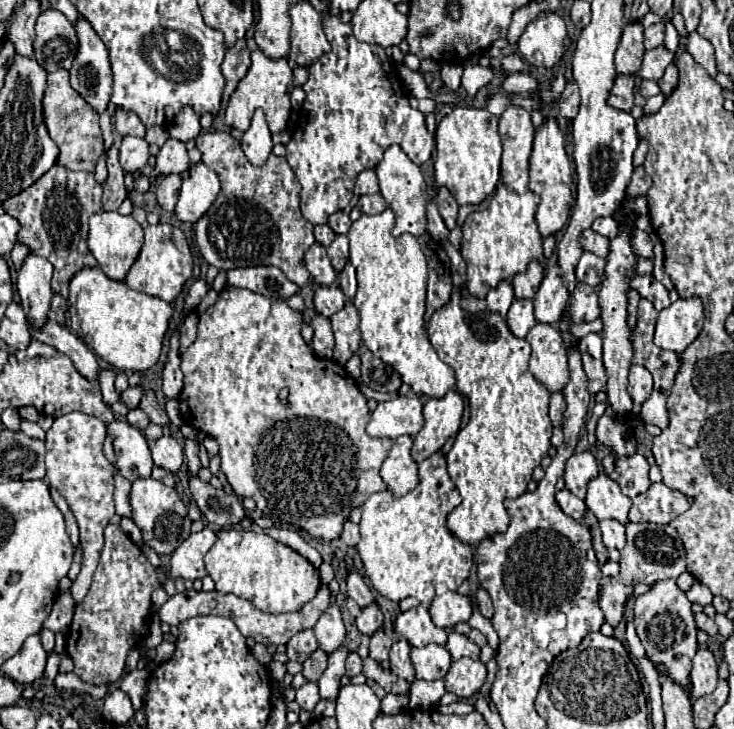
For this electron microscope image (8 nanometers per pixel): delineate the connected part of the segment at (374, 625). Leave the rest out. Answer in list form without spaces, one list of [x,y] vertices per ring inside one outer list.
[[[371,603],[371,605],[367,605],[367,607],[361,609],[361,613],[359,613],[359,617],[355,621],[357,621],[357,629],[365,637],[369,637],[377,629],[381,629],[381,625],[383,625],[383,613],[381,613],[381,609],[379,609],[377,603]]]

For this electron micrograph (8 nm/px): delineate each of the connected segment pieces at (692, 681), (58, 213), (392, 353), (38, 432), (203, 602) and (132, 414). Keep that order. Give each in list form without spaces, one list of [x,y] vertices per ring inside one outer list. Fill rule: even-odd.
[[[699,649],[693,657],[693,669],[689,675],[689,695],[699,699],[711,693],[717,687],[717,663],[713,653],[707,649]]]
[[[55,163],[53,169],[49,169],[49,173],[35,181],[29,189],[21,191],[17,197],[9,197],[9,201],[3,201],[5,211],[21,223],[21,231],[17,233],[19,243],[25,243],[31,253],[45,257],[55,267],[51,289],[63,297],[67,297],[69,281],[77,271],[97,265],[87,247],[87,219],[103,211],[103,187],[103,183],[95,181],[93,173],[69,171]],[[73,221],[77,221],[77,225],[73,225]]]
[[[385,209],[379,215],[361,215],[349,229],[347,237],[349,237],[349,261],[356,269],[357,295],[353,299],[361,323],[359,323],[359,331],[361,331],[361,341],[365,343],[365,347],[379,357],[383,363],[391,365],[399,375],[401,381],[405,385],[411,387],[411,391],[417,397],[427,397],[427,399],[441,399],[445,397],[445,393],[449,389],[455,387],[455,371],[443,363],[433,345],[429,343],[427,335],[425,335],[425,285],[427,285],[427,261],[425,255],[417,243],[417,239],[409,233],[401,235],[399,239],[395,239],[391,235],[391,229],[395,225],[395,217],[391,209]]]
[[[21,421],[21,431],[27,435],[27,437],[33,437],[33,439],[39,439],[39,441],[45,441],[45,431],[37,425],[37,423],[29,423],[29,421]]]
[[[321,585],[321,589],[317,591],[315,599],[305,603],[299,611],[293,611],[293,613],[281,613],[281,615],[271,615],[271,613],[265,613],[265,611],[259,611],[251,601],[247,599],[241,599],[237,595],[225,595],[225,593],[219,593],[219,591],[211,591],[211,593],[205,593],[205,591],[185,591],[185,593],[177,593],[173,597],[169,597],[169,601],[159,609],[159,619],[169,623],[169,625],[179,625],[181,621],[185,619],[191,619],[191,617],[197,617],[197,615],[221,615],[221,617],[229,617],[235,621],[235,625],[239,627],[239,631],[245,635],[245,637],[253,637],[257,643],[265,643],[265,645],[285,645],[295,633],[303,631],[303,629],[311,629],[315,623],[317,623],[317,617],[327,609],[331,601],[331,595],[329,595],[329,589],[325,585]]]
[[[137,407],[137,409],[131,409],[129,411],[129,415],[127,415],[127,421],[133,425],[133,427],[137,427],[137,429],[145,429],[147,425],[149,425],[149,417]]]

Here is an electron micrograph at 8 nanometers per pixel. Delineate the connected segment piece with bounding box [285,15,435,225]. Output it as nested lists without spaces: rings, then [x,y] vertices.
[[[335,15],[323,19],[323,31],[331,43],[331,51],[323,57],[323,63],[309,65],[309,79],[303,85],[307,97],[303,101],[299,127],[285,145],[287,163],[301,183],[301,215],[313,225],[327,223],[331,213],[349,205],[357,175],[365,169],[375,169],[389,145],[397,143],[415,165],[429,161],[435,147],[435,137],[425,127],[425,115],[409,105],[409,95],[403,89],[399,71],[385,55],[385,49],[375,43],[357,41],[353,25],[343,23]]]

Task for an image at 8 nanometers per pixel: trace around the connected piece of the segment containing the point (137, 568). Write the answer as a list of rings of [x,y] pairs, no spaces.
[[[107,525],[105,529],[105,547],[99,557],[99,565],[93,575],[91,589],[87,591],[81,605],[75,607],[73,623],[65,637],[65,651],[73,659],[73,673],[79,675],[85,683],[91,685],[111,685],[121,679],[125,671],[125,657],[131,647],[139,647],[145,643],[145,635],[149,635],[151,625],[151,593],[167,581],[165,571],[157,571],[149,559],[143,555],[137,543],[133,543],[119,525]]]

